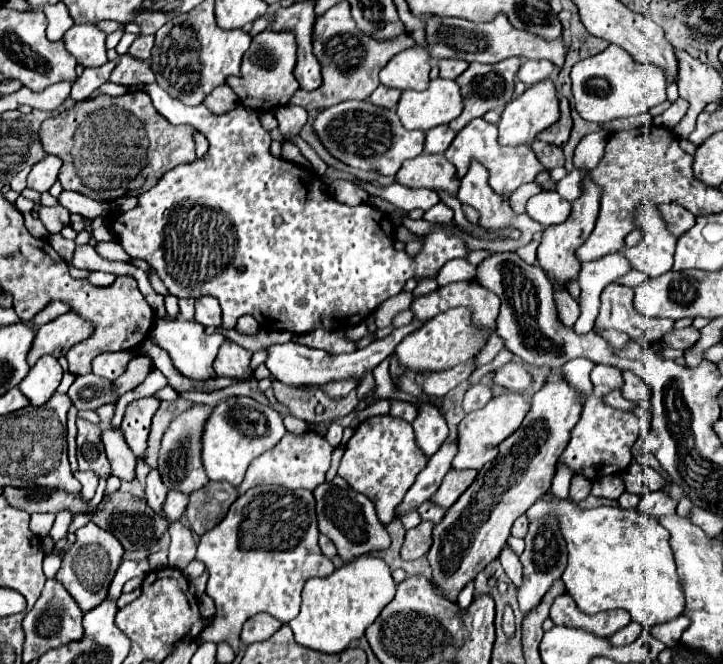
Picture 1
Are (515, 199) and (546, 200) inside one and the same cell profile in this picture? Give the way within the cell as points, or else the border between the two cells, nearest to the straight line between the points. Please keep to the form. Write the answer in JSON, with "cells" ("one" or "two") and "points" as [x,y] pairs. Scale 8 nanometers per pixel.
{"cells":"two","points":[[527,212],[526,207],[529,199],[537,195],[537,193],[541,193],[541,191],[543,191]]}

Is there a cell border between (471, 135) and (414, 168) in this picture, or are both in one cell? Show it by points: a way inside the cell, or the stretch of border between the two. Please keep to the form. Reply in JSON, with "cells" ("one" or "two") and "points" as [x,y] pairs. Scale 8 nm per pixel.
{"cells":"two","points":[[444,154],[445,157],[455,166],[457,177],[461,180]]}

